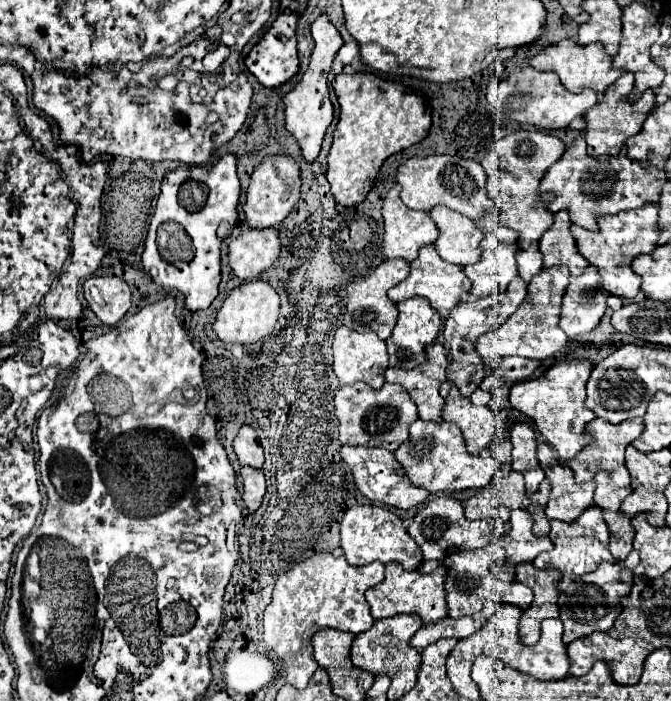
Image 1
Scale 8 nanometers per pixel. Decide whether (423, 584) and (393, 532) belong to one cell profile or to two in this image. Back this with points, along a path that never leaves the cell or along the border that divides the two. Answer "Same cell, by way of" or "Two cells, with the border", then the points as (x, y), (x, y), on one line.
Two cells, with the border (385, 564), (390, 563), (391, 561), (396, 561), (398, 564), (401, 564), (405, 569), (408, 569), (409, 571), (418, 570)

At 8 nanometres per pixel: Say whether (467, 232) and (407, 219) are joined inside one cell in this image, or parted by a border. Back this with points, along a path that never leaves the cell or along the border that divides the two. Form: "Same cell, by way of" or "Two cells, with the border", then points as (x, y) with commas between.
Two cells, with the border (429, 212), (429, 217), (435, 222), (435, 225), (437, 225), (437, 229), (439, 229), (439, 237), (437, 237), (437, 240), (433, 244)

